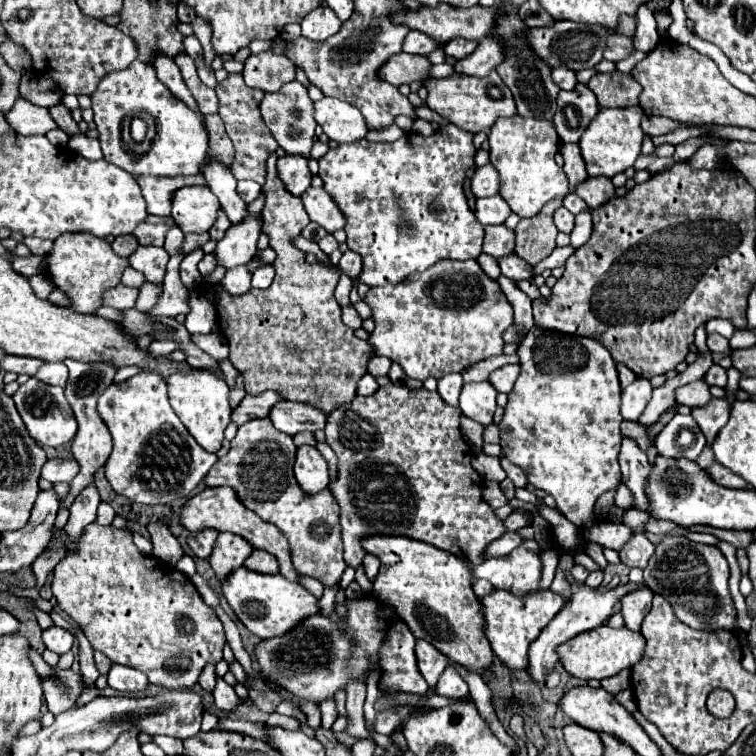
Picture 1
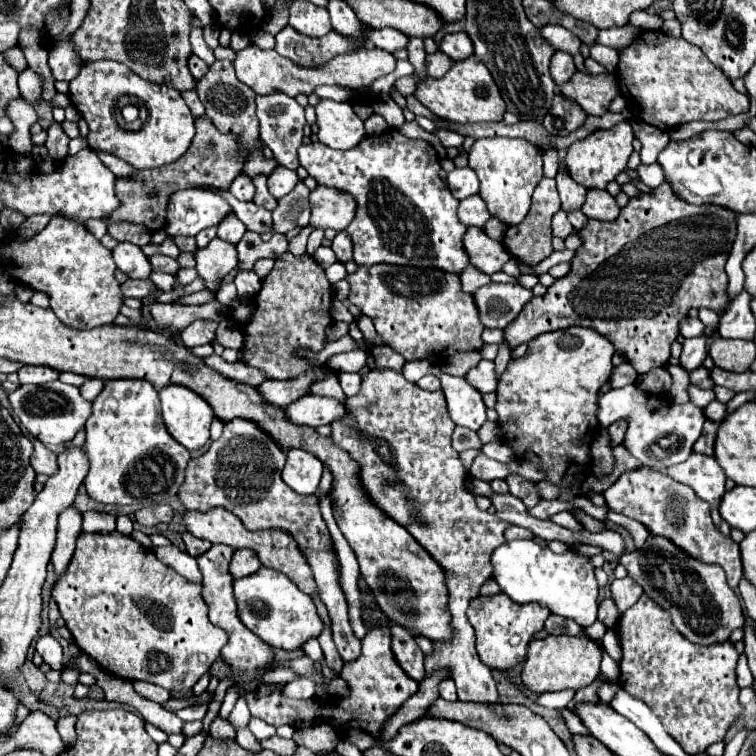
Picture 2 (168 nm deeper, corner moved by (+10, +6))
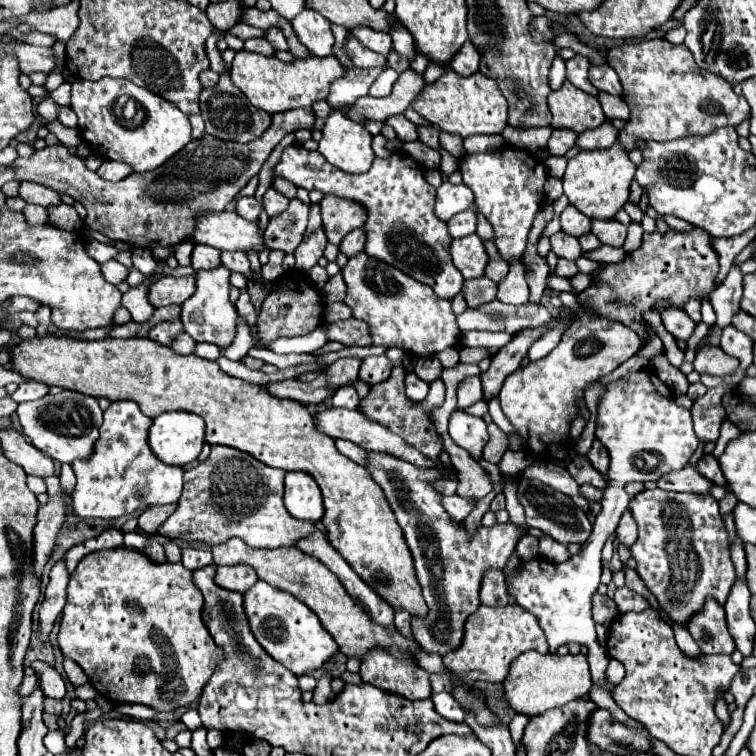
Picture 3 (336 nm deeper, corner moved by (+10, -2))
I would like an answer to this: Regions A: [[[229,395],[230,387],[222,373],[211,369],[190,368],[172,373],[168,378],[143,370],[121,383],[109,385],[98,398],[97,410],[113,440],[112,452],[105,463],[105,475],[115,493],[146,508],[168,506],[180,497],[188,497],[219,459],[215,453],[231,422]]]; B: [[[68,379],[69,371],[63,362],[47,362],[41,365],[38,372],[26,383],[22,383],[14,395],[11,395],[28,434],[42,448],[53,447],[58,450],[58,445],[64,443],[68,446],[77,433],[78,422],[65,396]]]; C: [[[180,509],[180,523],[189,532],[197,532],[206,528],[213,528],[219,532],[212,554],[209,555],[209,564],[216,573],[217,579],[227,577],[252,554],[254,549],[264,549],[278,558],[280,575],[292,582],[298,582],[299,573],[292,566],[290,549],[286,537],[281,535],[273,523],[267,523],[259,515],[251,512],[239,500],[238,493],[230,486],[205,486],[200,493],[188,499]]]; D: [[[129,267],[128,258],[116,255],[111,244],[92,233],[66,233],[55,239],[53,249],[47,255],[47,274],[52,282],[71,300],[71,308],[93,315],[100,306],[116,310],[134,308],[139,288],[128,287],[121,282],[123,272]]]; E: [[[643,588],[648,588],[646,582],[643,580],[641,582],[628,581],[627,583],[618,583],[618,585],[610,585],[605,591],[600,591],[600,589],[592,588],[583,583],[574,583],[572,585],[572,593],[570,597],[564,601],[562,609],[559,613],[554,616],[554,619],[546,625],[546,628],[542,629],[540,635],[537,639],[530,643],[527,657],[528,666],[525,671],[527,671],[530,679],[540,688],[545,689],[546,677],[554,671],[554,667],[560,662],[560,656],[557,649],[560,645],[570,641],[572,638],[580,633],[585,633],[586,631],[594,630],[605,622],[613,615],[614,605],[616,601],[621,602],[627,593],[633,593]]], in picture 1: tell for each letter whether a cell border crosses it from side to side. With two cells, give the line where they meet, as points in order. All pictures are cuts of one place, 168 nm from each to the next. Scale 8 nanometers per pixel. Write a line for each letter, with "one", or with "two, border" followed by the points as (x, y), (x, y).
A: two, border (165, 378), (171, 408), (193, 438), (208, 452), (214, 454)
B: two, border (33, 376), (48, 384), (59, 385), (64, 388)
C: two, border (219, 532), (234, 532), (255, 547)
D: two, border (121, 282), (107, 288), (101, 294), (103, 305)
E: one

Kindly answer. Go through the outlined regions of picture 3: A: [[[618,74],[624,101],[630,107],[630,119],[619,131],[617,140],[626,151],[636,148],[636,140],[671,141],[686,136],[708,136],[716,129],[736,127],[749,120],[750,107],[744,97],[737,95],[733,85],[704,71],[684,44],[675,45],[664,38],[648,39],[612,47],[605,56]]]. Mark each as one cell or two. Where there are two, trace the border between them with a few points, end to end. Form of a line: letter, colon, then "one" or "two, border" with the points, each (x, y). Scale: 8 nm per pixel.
A: one

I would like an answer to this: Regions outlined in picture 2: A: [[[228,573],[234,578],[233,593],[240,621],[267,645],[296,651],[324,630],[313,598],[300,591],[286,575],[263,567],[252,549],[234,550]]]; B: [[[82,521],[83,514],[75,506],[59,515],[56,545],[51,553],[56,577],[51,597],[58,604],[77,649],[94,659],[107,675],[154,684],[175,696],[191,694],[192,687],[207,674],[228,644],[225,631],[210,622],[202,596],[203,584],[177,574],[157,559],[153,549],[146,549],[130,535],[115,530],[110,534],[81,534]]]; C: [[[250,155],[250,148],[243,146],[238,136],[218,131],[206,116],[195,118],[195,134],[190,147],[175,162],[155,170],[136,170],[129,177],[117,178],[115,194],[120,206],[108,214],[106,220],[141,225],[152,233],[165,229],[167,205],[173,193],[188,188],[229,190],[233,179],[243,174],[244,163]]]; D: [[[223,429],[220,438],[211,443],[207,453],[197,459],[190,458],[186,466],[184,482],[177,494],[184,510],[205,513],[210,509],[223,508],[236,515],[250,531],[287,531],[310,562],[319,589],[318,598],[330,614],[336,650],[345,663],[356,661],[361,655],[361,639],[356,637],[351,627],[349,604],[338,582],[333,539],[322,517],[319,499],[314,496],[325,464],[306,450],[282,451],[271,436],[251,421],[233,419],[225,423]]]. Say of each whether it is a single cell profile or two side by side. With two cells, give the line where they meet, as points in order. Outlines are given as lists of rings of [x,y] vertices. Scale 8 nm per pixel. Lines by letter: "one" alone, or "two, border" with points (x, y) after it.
A: two, border (262, 566), (251, 574), (234, 580)
B: two, border (80, 533), (77, 536), (69, 563), (56, 581)
C: one
D: two, border (287, 452), (284, 466), (280, 471), (281, 479), (299, 494), (313, 495)

